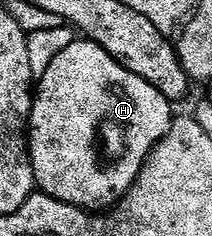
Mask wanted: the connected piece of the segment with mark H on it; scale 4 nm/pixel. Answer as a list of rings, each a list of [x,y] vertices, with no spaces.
[[[87,39],[66,43],[37,82],[28,126],[30,166],[41,192],[87,211],[106,211],[118,204],[140,175],[150,150],[170,129],[172,105],[154,86],[117,62],[102,46]]]

